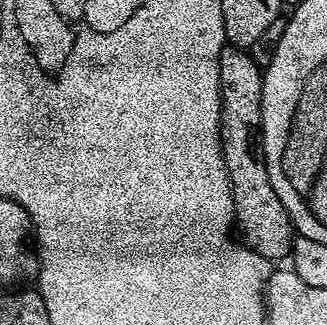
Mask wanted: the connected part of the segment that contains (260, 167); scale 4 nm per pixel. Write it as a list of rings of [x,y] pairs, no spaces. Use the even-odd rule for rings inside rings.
[[[225,45],[224,50],[220,54],[220,143],[222,144],[222,152],[226,160],[226,168],[230,176],[230,188],[234,196],[234,219],[235,229],[238,231],[239,237],[245,246],[249,246],[254,252],[258,252],[258,256],[269,260],[277,260],[276,258],[287,259],[292,252],[292,239],[294,237],[294,227],[290,216],[286,212],[286,208],[282,208],[282,200],[278,200],[278,192],[274,192],[274,184],[270,184],[270,172],[266,168],[266,160],[264,159],[264,136],[261,134],[262,128],[262,84],[264,83],[264,71],[252,58],[251,53],[247,49]]]

